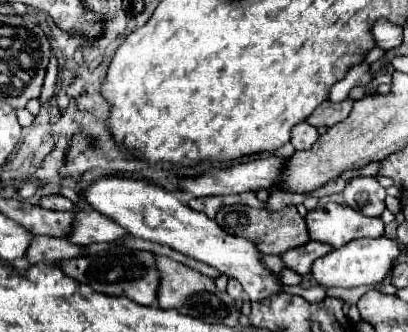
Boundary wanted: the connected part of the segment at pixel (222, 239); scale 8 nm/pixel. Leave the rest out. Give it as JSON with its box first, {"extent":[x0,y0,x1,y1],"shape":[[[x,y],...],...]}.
{"extent":[82,175,280,303],"shape":[[[104,175],[102,179],[92,181],[86,187],[82,197],[92,205],[92,209],[110,217],[134,237],[168,245],[174,251],[180,251],[196,261],[208,263],[216,267],[220,273],[238,279],[252,303],[258,301],[258,293],[270,297],[280,291],[278,283],[272,279],[272,273],[260,263],[258,249],[248,239],[224,233],[214,219],[180,203],[172,193],[158,185],[152,185],[148,181]]]}

